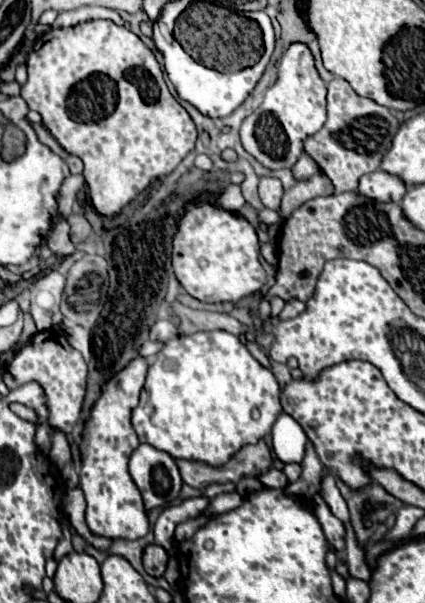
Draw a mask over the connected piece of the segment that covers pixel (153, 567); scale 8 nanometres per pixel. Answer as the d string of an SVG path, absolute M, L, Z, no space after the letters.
M148 544L142 552L142 562L144 562L144 570L150 574L150 576L156 576L160 578L166 570L166 562L168 562L168 554L162 546L158 544Z

